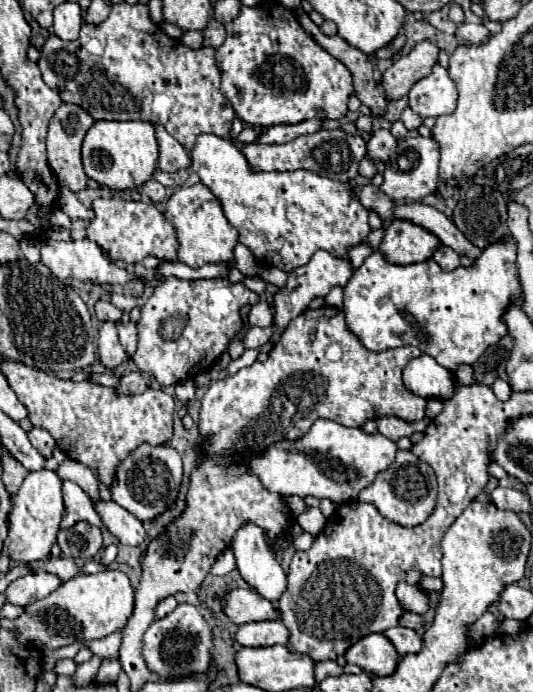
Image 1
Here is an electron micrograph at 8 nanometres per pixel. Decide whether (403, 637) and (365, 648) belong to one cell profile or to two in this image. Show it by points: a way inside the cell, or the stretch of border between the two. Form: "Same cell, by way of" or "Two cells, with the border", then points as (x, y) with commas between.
Two cells, with the border (383, 633), (383, 636), (386, 636), (391, 641), (391, 644), (393, 644), (395, 650), (397, 650), (400, 657)

